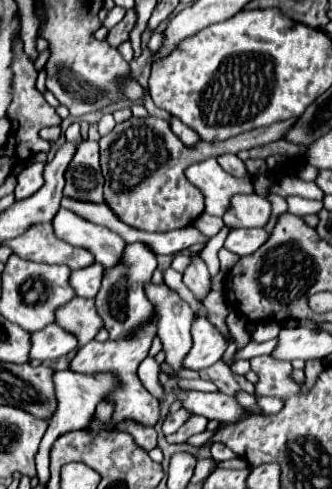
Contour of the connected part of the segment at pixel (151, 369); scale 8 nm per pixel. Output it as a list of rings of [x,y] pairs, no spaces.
[[[146,356],[146,358],[140,362],[140,366],[138,366],[138,378],[142,380],[144,388],[146,388],[152,396],[162,398],[164,390],[162,390],[162,386],[160,386],[158,380],[156,380],[158,374],[160,374],[160,364],[158,364],[152,356]]]

